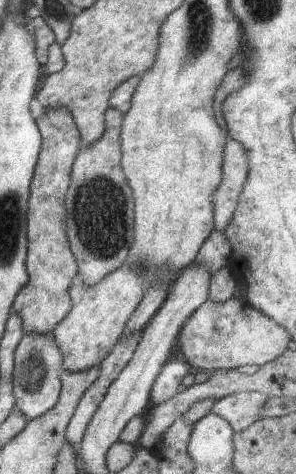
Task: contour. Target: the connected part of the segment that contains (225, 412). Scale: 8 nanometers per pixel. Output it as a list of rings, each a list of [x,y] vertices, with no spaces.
[[[242,391],[218,399],[211,411],[227,420],[233,431],[238,432],[262,418],[261,414],[267,398],[258,391]]]

